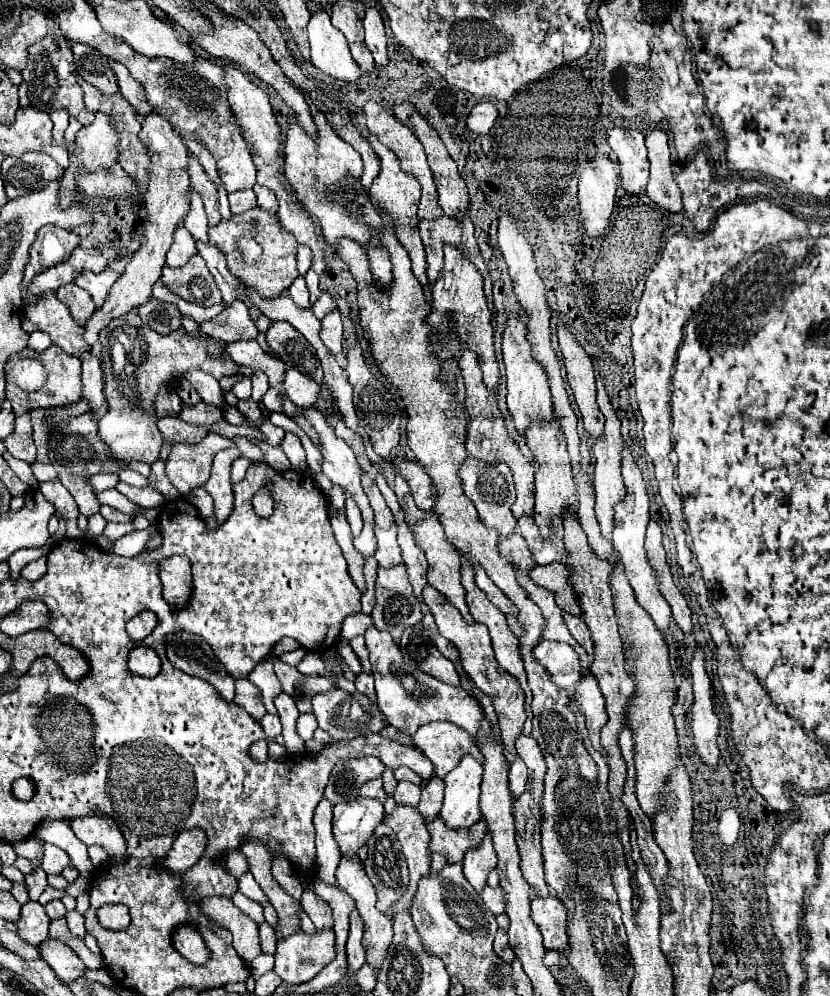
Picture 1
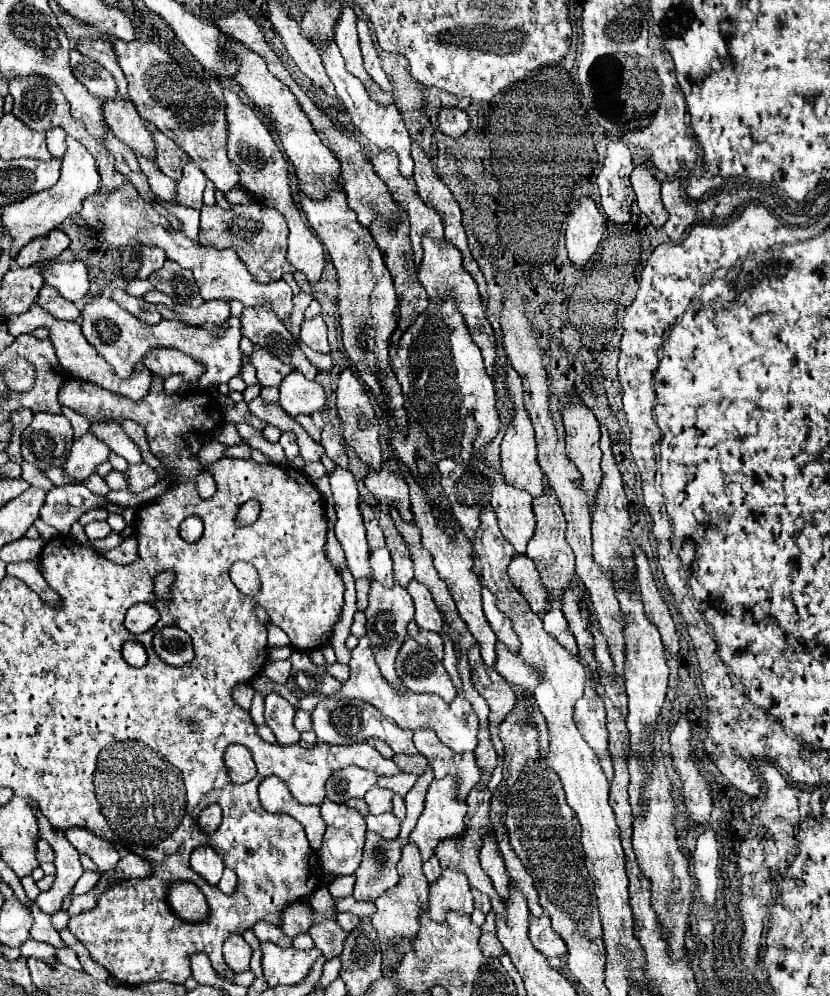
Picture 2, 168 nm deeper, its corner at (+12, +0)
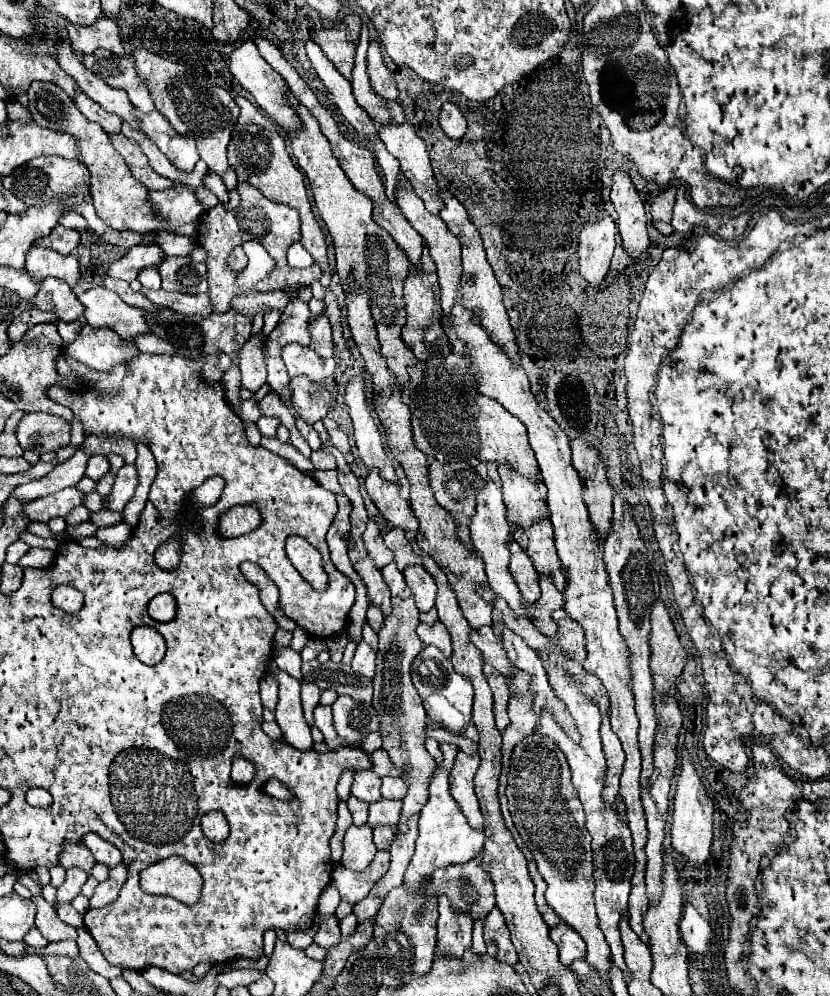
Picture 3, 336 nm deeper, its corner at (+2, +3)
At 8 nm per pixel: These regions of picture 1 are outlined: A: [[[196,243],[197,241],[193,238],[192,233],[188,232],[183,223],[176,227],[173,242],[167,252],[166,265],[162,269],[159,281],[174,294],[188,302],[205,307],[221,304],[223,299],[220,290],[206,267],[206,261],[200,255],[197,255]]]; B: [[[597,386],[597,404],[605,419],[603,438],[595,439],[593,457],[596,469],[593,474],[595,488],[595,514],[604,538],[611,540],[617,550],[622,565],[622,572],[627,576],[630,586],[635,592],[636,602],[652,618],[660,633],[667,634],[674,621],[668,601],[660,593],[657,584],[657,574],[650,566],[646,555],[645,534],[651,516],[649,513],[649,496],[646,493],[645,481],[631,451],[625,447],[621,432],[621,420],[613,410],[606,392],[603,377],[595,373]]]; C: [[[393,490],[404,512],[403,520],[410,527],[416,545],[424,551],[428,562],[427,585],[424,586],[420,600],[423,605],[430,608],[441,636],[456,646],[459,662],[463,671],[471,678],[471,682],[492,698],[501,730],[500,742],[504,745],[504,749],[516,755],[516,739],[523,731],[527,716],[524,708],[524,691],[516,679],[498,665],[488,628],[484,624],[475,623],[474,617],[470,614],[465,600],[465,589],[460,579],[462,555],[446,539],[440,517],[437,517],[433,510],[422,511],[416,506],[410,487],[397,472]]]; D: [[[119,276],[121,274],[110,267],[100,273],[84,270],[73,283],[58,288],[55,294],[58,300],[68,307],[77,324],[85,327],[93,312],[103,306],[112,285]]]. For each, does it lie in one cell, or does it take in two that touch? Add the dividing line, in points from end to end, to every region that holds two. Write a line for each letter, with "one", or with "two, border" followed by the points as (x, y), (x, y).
A: two, border (197, 255), (177, 267), (166, 265)
B: two, border (625, 447), (620, 453), (620, 470), (624, 485), (624, 497), (614, 507), (611, 539)
C: two, border (427, 585), (435, 587), (468, 623), (475, 623)
D: two, border (72, 283), (75, 283), (88, 293), (96, 308)

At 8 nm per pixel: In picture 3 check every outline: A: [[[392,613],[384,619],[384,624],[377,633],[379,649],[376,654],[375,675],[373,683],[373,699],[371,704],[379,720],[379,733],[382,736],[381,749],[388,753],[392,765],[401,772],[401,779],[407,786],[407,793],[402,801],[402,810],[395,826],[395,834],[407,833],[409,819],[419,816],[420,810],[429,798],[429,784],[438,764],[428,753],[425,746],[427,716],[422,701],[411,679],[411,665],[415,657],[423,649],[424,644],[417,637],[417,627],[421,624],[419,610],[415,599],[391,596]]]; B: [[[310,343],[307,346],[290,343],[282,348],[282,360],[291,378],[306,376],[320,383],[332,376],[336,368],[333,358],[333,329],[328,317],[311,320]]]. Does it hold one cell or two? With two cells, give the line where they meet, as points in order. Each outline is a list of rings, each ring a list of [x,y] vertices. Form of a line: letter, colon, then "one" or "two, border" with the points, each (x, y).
A: one
B: two, border (307, 347), (311, 348), (319, 356), (332, 358)

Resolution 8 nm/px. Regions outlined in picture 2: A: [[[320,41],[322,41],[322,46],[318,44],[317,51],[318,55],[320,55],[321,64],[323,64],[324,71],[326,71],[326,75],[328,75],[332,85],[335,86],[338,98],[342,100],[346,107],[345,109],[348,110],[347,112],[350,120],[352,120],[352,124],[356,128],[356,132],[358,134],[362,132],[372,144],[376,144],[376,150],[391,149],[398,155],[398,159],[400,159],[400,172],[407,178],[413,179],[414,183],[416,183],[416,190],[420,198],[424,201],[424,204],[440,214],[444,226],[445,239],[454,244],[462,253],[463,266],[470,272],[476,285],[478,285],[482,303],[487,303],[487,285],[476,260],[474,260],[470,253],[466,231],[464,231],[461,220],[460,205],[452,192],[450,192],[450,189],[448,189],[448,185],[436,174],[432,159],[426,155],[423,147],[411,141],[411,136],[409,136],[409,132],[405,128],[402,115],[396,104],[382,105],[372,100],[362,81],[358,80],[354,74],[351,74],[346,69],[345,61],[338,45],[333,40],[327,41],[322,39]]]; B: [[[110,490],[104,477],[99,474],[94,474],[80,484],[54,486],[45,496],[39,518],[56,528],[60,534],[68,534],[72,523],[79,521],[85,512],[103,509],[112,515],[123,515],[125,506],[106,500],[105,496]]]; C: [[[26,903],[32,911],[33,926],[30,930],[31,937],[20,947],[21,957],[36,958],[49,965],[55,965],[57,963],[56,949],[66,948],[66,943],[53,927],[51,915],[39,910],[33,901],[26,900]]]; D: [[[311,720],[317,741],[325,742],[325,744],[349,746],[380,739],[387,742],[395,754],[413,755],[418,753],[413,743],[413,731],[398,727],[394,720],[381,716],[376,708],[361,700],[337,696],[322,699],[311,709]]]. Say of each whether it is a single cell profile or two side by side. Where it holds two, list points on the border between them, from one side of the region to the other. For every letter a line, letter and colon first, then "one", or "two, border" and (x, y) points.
A: two, border (412, 142), (410, 144), (410, 155), (413, 161), (411, 177)
B: two, border (82, 483), (90, 490), (104, 497)
C: two, border (31, 937), (44, 942), (57, 948)
D: one

